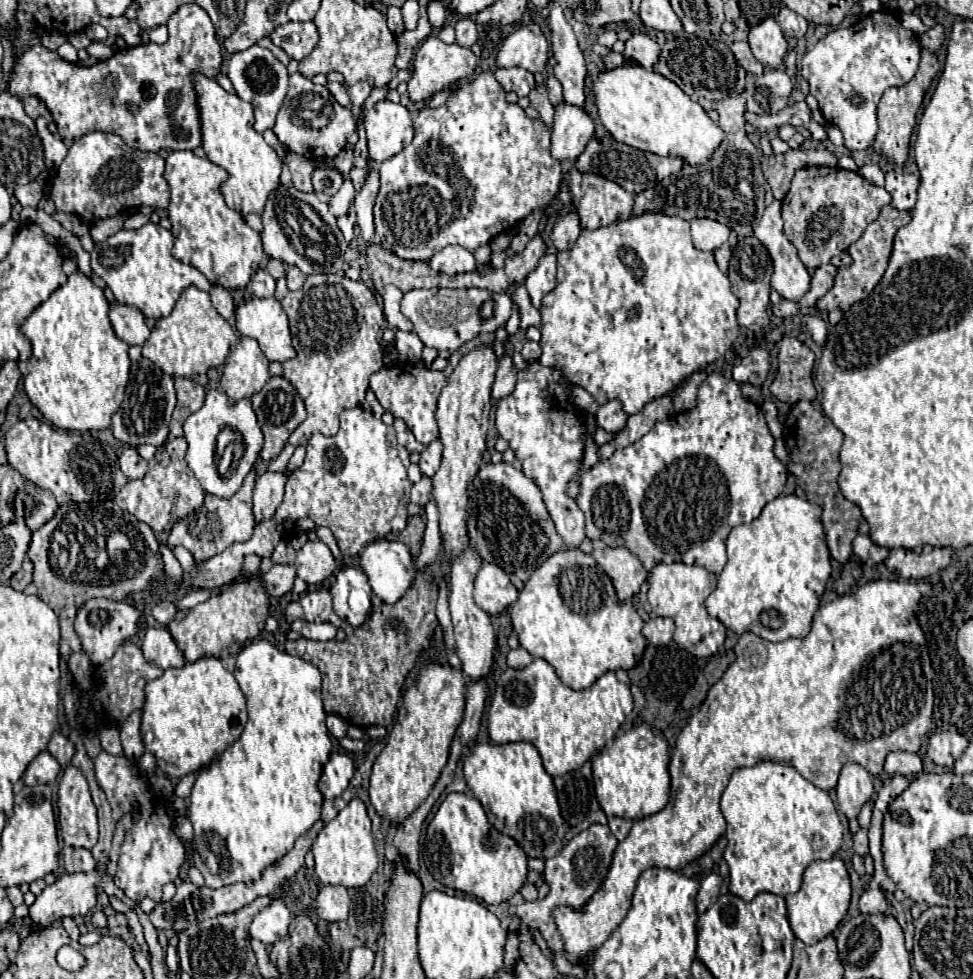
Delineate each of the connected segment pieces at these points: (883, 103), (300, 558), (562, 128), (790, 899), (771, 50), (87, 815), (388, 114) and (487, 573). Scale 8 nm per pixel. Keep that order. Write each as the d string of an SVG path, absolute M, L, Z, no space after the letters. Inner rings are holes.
M923 49L921 51L921 61L919 61L919 69L915 73L915 77L903 85L903 87L891 87L883 93L881 101L879 101L879 107L877 107L877 121L879 121L879 131L877 131L877 137L875 137L875 143L873 143L873 149L885 157L889 157L889 161L897 163L897 165L903 165L907 161L907 155L909 155L909 141L911 141L911 131L915 127L915 115L919 111L919 107L923 104L923 95L925 91L929 89L933 77L937 75L939 71L939 63L937 63L937 57L929 51L929 49Z
M315 539L307 541L299 551L295 559L297 577L301 577L305 583L321 583L335 571L337 563L329 551L329 547Z
M565 101L555 107L551 135L551 155L555 155L555 159L575 161L585 151L585 145L591 137L593 121L585 109Z
M839 857L827 861L813 861L805 871L801 889L785 897L787 917L795 937L807 945L825 939L829 933L837 929L841 919L847 915L849 899L851 899L851 883L843 861Z
M767 17L749 29L749 45L755 59L765 67L779 67L787 53L787 41L773 17Z
M67 765L57 791L59 829L65 845L91 849L97 843L97 809L91 801L89 783L83 771Z
M385 99L367 111L365 131L369 141L369 157L379 165L411 143L413 121L401 103L391 103Z
M483 563L481 571L477 573L473 591L475 603L479 607L483 607L489 615L499 615L517 601L517 595L517 589L501 567L493 563Z

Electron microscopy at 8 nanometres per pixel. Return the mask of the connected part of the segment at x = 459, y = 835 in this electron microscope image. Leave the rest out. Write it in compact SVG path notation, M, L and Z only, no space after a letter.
M449 793L439 805L425 831L423 861L439 883L469 893L487 905L509 901L527 879L525 851L491 825L481 803L467 793Z

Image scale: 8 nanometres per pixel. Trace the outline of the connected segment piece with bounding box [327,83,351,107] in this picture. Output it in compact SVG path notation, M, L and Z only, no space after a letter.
M327 83L327 89L329 93L343 105L343 107L351 107L351 101L349 101L349 95L347 95L347 89L341 85L341 83Z

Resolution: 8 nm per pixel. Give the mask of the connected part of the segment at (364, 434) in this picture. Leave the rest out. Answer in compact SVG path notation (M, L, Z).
M361 407L343 411L339 415L341 427L337 435L325 437L313 433L307 441L303 465L291 473L285 487L283 503L279 505L273 519L263 521L255 527L255 533L245 543L235 543L223 553L207 559L201 565L201 571L193 567L193 557L185 547L173 547L173 555L185 571L191 571L195 587L221 587L231 583L243 567L243 557L255 553L259 557L271 557L279 539L293 535L297 519L309 517L317 525L329 527L335 535L335 541L343 557L355 557L367 543L387 537L389 533L399 533L407 523L407 505L411 483L407 479L410 453L397 443L395 429L385 425L373 413L363 411Z

